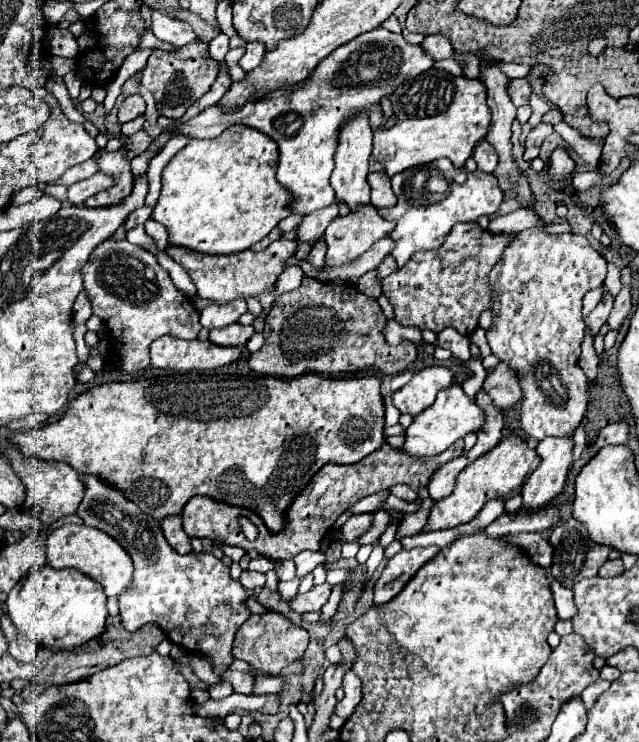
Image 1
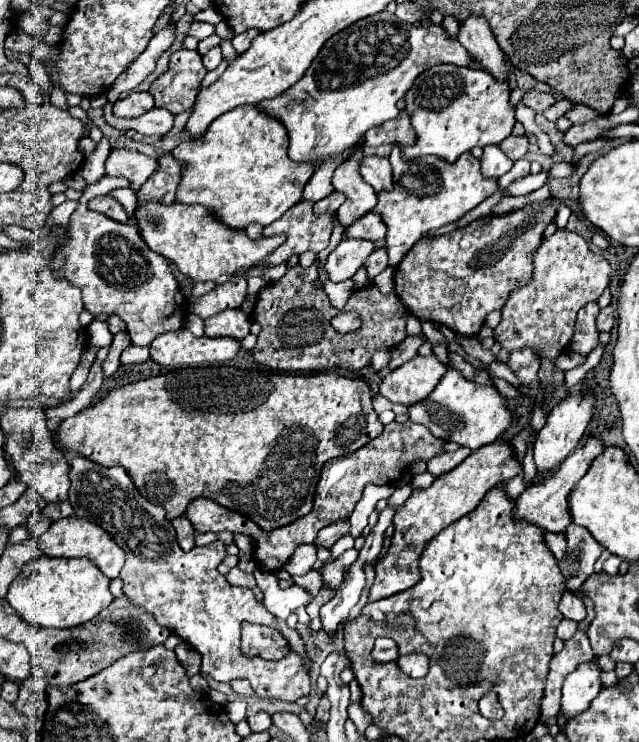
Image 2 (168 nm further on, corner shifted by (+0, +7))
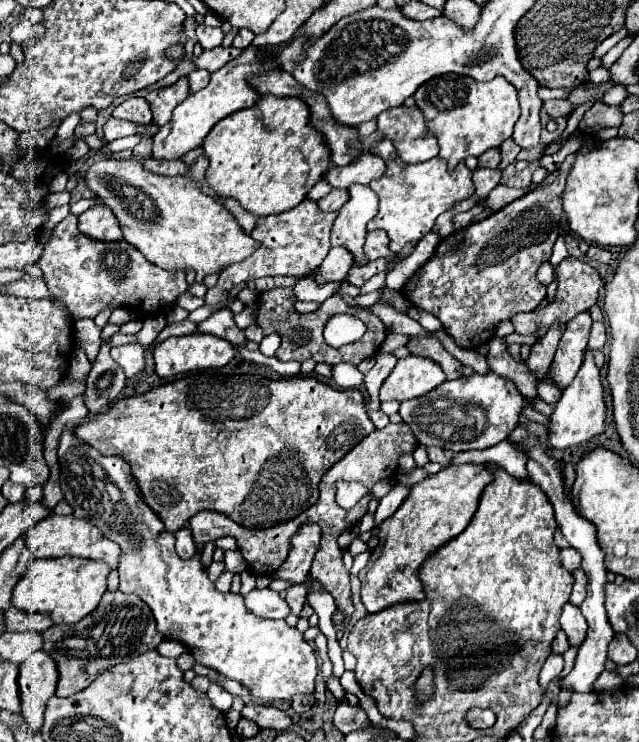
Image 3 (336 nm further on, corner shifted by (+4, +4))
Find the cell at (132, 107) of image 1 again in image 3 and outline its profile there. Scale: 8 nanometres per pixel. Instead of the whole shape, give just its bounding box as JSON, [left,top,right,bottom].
[113,97,153,123]

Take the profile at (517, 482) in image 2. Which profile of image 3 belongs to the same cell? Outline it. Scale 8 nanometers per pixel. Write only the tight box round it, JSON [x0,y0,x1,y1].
[453,439,529,481]

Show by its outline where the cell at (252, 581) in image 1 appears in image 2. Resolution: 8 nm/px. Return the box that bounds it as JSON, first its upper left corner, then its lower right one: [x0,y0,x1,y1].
[225,568,255,588]

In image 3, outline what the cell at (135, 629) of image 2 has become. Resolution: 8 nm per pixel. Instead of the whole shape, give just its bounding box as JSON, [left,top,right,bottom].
[43,591,165,697]

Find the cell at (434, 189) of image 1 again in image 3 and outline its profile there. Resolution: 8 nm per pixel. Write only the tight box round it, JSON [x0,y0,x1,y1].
[367,139,475,255]

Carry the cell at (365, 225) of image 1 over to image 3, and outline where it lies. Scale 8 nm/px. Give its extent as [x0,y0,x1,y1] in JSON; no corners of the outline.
[363,231,391,261]

